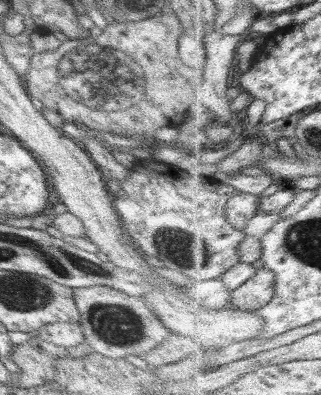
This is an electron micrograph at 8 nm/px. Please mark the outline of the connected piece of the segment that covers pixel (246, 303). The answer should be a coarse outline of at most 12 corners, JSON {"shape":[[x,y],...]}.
{"shape":[[262,265],[218,300],[255,312],[275,297],[277,275]]}

